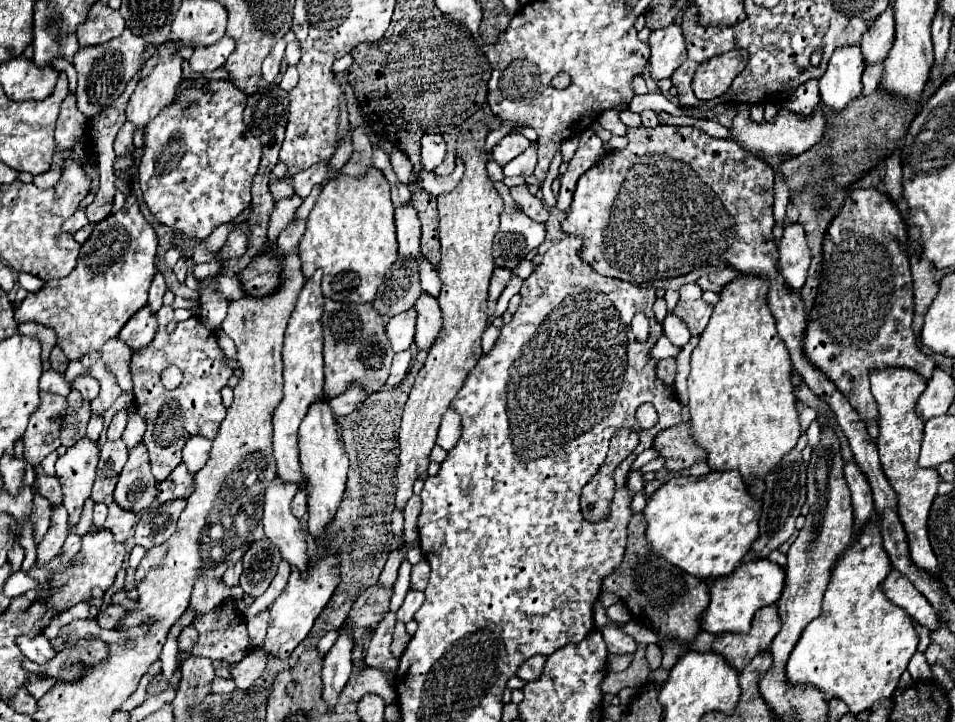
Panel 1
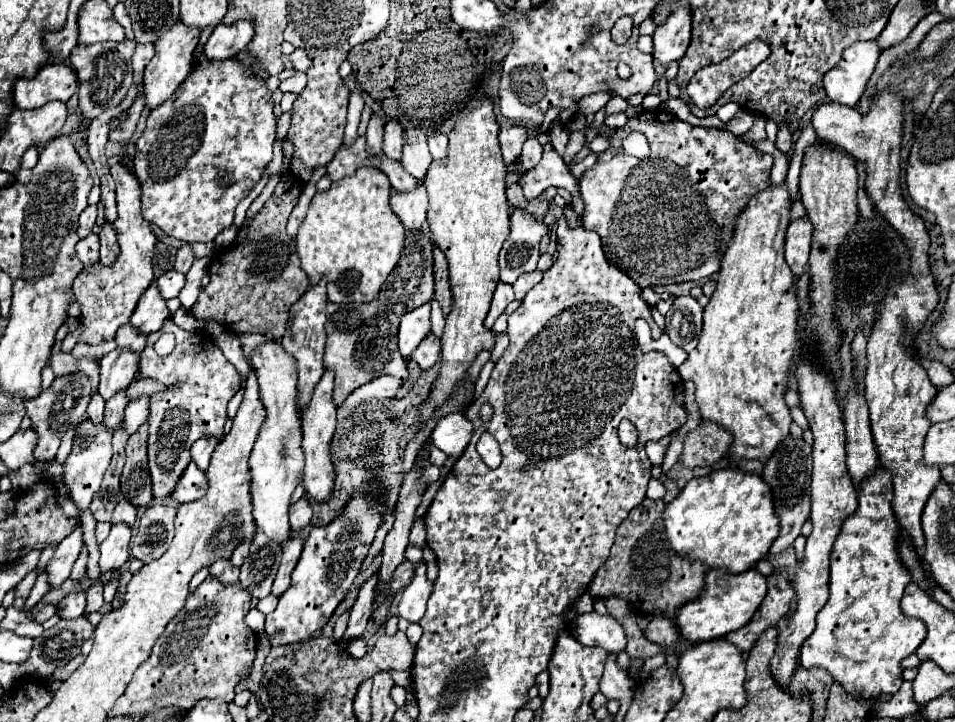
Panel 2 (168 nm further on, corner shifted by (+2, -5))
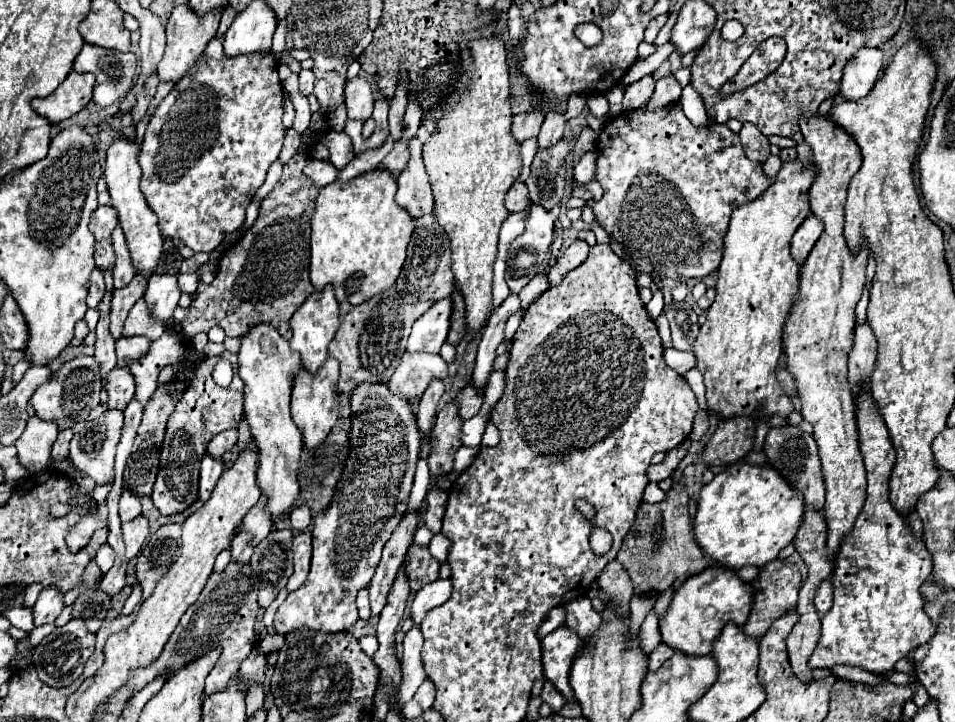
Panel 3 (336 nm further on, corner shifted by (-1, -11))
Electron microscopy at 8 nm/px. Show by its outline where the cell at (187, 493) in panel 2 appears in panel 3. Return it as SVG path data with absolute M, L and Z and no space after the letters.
M209 455L201 461L201 475L199 475L199 501L209 501L217 479L221 477L225 463L221 459L213 459Z

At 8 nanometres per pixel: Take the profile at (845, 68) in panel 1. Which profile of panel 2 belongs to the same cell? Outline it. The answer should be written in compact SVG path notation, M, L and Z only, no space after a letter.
M858 41L850 45L836 67L824 75L824 89L836 103L854 107L870 81L880 57L876 41Z

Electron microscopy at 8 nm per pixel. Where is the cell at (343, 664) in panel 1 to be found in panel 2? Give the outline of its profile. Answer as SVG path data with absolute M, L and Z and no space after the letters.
M374 571L374 573L364 581L364 585L360 587L360 593L358 593L358 599L356 599L354 607L352 607L350 623L348 623L348 629L346 629L348 641L356 639L358 635L364 635L366 623L370 621L372 609L374 609L376 585L378 585L378 571Z

